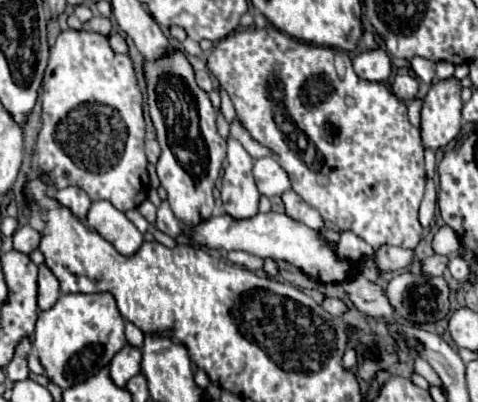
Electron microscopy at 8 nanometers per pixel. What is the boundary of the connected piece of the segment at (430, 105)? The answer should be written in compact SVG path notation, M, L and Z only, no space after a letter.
M456 77L436 79L422 101L422 143L430 149L446 147L462 129L460 81Z

